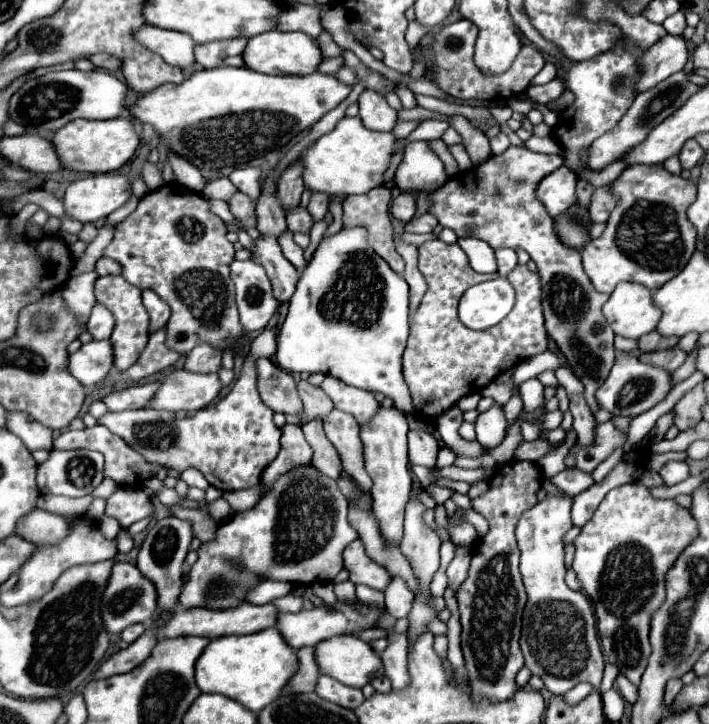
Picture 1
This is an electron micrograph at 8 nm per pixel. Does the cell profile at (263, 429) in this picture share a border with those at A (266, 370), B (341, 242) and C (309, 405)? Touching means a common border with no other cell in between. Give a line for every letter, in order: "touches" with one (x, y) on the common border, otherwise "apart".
A: touches (256, 383)
B: touches (275, 343)
C: apart

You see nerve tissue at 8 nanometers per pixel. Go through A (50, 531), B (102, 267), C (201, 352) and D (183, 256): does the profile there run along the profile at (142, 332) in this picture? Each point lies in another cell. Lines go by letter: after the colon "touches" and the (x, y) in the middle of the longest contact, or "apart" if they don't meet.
A: apart
B: touches (110, 274)
C: apart
D: touches (130, 282)

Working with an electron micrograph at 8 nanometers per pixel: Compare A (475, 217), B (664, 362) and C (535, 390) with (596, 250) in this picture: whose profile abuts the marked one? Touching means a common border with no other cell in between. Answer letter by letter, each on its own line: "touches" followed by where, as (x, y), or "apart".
A: touches (588, 276)
B: apart
C: apart

